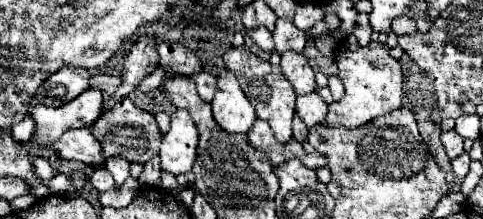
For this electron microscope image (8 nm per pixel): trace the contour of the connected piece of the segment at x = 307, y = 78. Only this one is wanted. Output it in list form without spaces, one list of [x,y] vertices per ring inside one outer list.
[[[286,51],[282,53],[282,71],[286,75],[286,79],[292,83],[296,95],[304,95],[304,93],[312,93],[316,89],[316,81],[314,81],[314,71],[308,65],[306,57],[296,53],[296,51]]]

